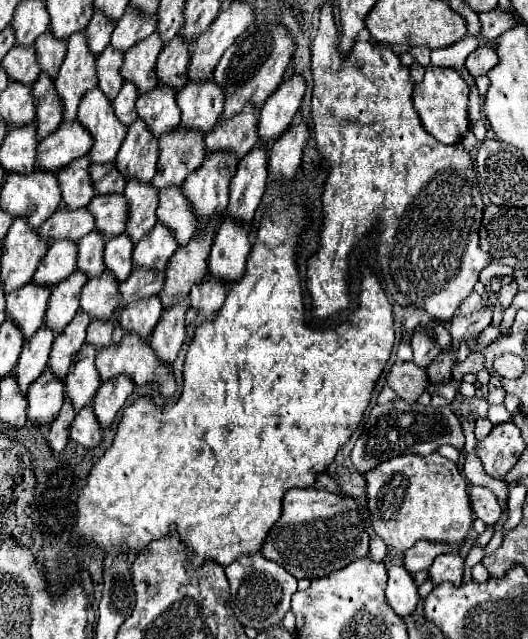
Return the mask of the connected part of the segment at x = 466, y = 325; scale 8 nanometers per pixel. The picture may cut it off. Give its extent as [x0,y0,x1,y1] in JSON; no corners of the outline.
[449,296,493,362]

